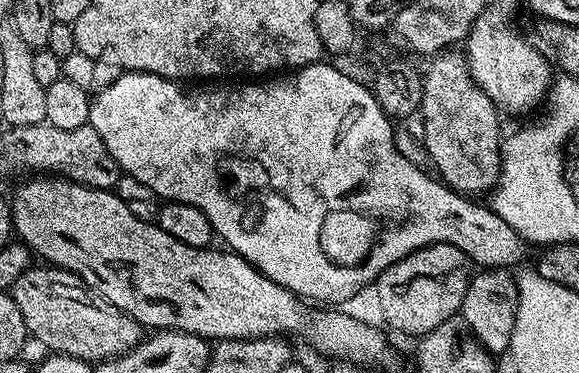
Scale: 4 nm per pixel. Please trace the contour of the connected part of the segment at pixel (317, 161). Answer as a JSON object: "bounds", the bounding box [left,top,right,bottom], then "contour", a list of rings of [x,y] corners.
{"bounds":[88,63,521,306],"contour":[[[324,63],[308,64],[295,75],[280,74],[275,78],[220,84],[216,89],[208,88],[212,86],[192,86],[189,87],[192,88],[189,92],[183,92],[180,89],[183,87],[174,80],[149,72],[125,71],[120,74],[124,76],[118,77],[109,88],[95,93],[88,123],[94,130],[98,130],[98,138],[106,142],[106,150],[110,150],[123,175],[138,178],[138,182],[150,186],[153,197],[161,201],[198,206],[198,210],[202,210],[202,214],[210,218],[213,233],[219,239],[221,236],[231,251],[241,256],[246,263],[253,264],[266,278],[278,282],[278,286],[290,290],[305,301],[319,302],[324,306],[344,306],[351,296],[358,295],[367,284],[368,287],[375,285],[376,279],[390,266],[394,266],[394,262],[431,244],[458,246],[458,250],[462,250],[462,254],[466,254],[473,265],[484,270],[512,266],[508,264],[514,263],[520,256],[521,233],[512,229],[491,207],[484,205],[483,208],[480,202],[459,194],[435,175],[427,176],[421,165],[410,162],[410,158],[406,158],[398,150],[394,127],[392,128],[393,121],[382,110],[382,106],[378,106],[371,87],[359,84],[354,78],[346,78],[346,74],[337,70],[335,63]]]}

